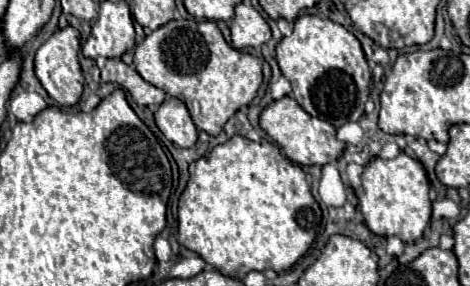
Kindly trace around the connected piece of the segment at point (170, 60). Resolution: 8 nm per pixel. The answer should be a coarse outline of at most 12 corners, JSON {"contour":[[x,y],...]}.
{"contour":[[209,20],[137,44],[143,80],[217,136],[255,98],[261,60]]}

